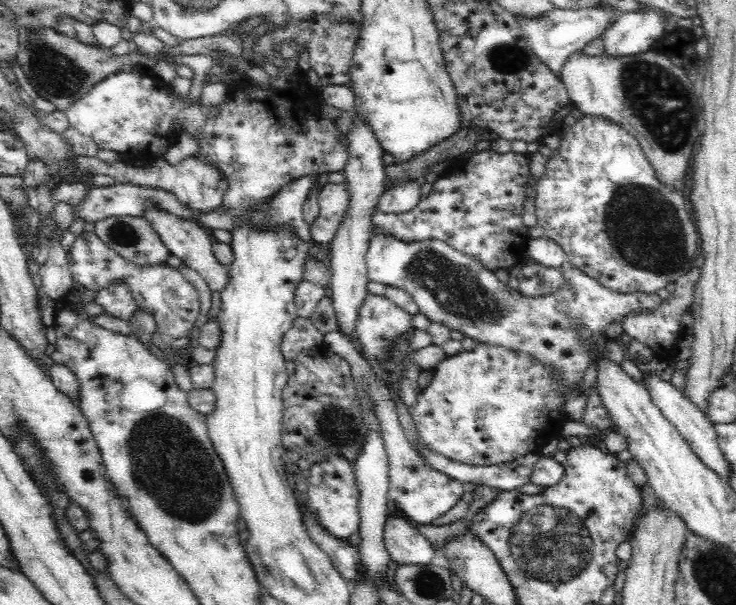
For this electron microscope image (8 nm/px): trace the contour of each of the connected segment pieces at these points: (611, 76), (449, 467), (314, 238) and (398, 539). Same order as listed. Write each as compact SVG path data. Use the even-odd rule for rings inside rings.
M578 50L568 56L559 76L576 110L602 117L630 133L652 165L656 179L684 194L690 158L701 138L696 117L702 107L684 69L654 50L620 58L588 56Z
M421 439L420 443L422 444L421 452L427 459L426 462L430 468L436 469L462 484L475 482L479 485L498 488L501 491L516 490L518 487L530 483L534 465L542 456L536 452L498 465L470 466L462 462L454 462L445 456L440 456L437 452L432 452L421 442Z
M326 183L317 196L319 211L314 219L314 224L309 226L311 242L328 244L336 235L344 212L348 208L350 195L348 185L344 183Z
M398 514L387 517L383 541L392 565L428 564L436 551L433 543L414 528L408 519Z

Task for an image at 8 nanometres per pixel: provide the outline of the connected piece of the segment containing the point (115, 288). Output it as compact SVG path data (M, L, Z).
M113 281L106 288L102 288L94 301L102 306L106 314L124 322L128 322L137 310L131 291L121 281Z

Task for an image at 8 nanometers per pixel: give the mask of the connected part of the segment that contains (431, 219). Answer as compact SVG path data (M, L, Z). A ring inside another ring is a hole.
M487 149L468 160L457 159L446 174L442 174L432 183L430 194L422 197L412 210L400 214L384 214L376 210L371 218L372 236L384 233L404 243L443 241L458 252L480 261L488 270L497 273L503 268L508 272L512 267L527 260L527 244L530 238L522 220L523 204L527 198L525 186L531 174L529 168L531 162L528 162L530 158L527 156L528 153L498 154Z

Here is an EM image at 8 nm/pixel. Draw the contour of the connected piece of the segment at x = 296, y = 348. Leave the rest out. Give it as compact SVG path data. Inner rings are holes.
M297 316L292 328L282 336L280 351L286 361L294 360L300 351L320 345L323 342L323 336L324 334L315 329L309 318Z

